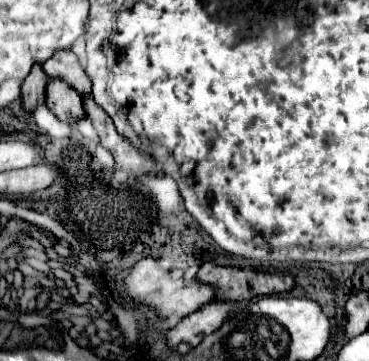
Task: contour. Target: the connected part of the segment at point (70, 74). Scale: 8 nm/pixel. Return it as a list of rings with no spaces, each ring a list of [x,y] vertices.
[[[71,50],[57,52],[43,64],[43,72],[47,80],[65,80],[71,88],[75,88],[81,96],[91,94],[91,80],[87,78],[85,70],[81,68],[77,56]]]

